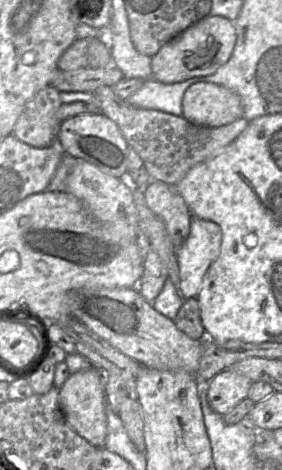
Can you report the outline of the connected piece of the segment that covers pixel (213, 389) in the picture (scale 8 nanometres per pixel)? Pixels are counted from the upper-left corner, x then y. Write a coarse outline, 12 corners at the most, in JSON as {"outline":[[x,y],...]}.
{"outline":[[234,368],[206,385],[212,410],[227,414],[252,381]]}

